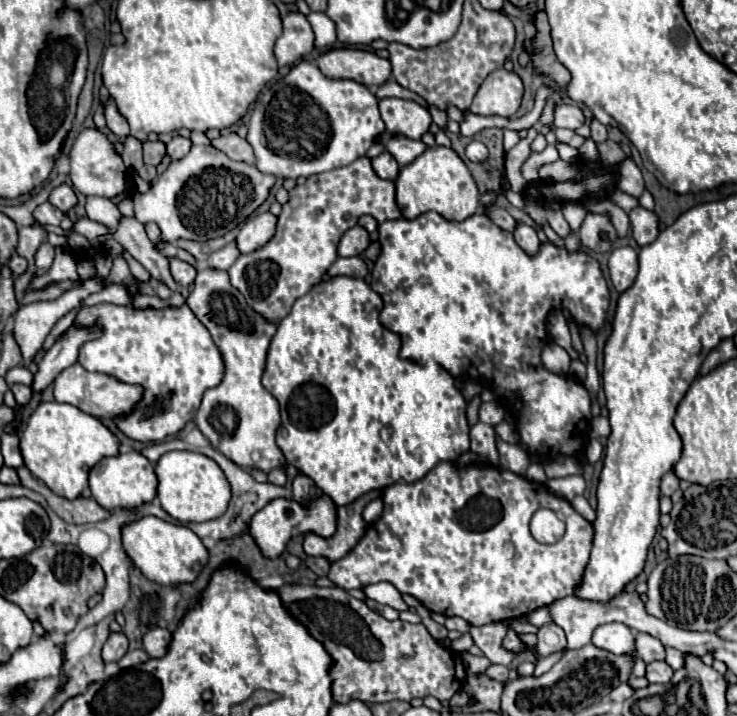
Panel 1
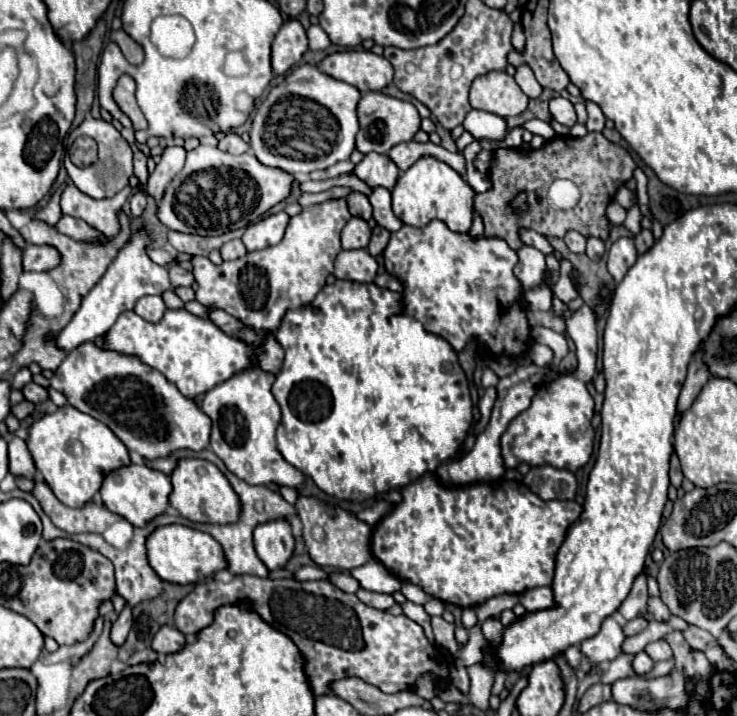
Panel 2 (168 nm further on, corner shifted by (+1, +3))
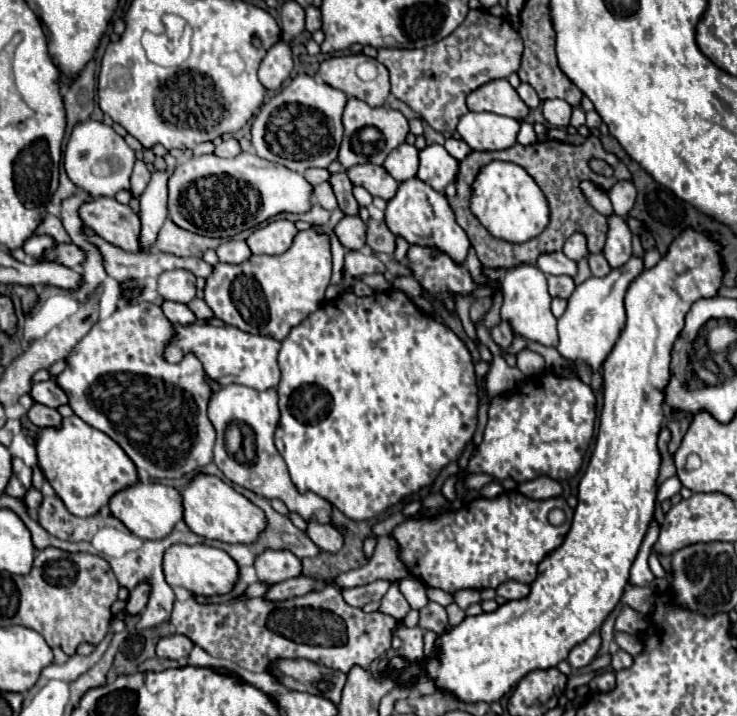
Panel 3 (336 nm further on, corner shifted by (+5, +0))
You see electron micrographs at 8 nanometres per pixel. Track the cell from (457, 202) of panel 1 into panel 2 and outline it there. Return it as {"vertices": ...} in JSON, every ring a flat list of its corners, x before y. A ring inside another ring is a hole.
{"vertices":[[423,156,409,170,401,172,391,196,393,212,403,220,403,224,425,226,429,220,437,218,455,232,469,232,471,228,475,190,463,180,459,172,433,156]]}

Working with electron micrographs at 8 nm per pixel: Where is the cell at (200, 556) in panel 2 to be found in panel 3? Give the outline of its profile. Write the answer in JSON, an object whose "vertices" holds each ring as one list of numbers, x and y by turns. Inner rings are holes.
{"vertices":[[173,545,163,559,165,579,171,587,185,587,187,591,203,597,225,595,233,591,239,581,239,565,221,549,209,545]]}

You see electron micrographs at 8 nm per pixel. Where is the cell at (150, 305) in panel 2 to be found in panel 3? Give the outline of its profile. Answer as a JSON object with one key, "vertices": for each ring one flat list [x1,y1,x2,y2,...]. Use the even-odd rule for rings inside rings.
{"vertices":[[143,299,121,303,111,317,97,321,77,347,73,347,65,371,57,377,57,383,69,395,69,405,75,415,107,433,139,469,149,473,151,479,181,479,213,461,215,427,207,417,207,405,213,391,201,361,193,353,187,353,183,361,175,365,163,357,163,349,175,335,173,323,159,305]]}

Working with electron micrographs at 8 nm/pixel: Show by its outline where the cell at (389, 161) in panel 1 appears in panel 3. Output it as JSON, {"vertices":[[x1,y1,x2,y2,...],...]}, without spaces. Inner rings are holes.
{"vertices":[[365,163,351,167,347,175,353,185,365,187,373,197,389,201,397,193,397,181,383,167,373,167,371,163]]}

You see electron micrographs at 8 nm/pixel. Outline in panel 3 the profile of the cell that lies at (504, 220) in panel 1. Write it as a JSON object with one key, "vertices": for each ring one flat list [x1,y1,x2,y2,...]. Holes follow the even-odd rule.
{"vertices":[[563,253,541,255,541,263,537,263,537,267,545,275,569,275,569,277,577,275,577,263,567,259]]}

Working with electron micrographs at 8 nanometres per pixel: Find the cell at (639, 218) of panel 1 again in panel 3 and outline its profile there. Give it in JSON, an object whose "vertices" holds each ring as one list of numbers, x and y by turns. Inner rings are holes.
{"vertices":[[631,257,623,267,613,269,605,277,589,277,581,285,575,287,573,295,567,299,567,309,559,317,557,333,559,345,557,351,565,359,579,359,593,369,599,369,611,349,615,347,623,327,625,327,625,307,623,297,629,283,643,271,643,261,639,257]]}

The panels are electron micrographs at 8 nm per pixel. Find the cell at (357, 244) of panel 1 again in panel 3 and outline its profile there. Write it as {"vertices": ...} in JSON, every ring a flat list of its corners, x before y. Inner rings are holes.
{"vertices":[[345,215,335,227,335,235,339,237,341,245,345,249,353,249,353,251,365,247,365,231,367,231,367,227,361,221,361,217,357,217,357,215,353,215,353,217]]}

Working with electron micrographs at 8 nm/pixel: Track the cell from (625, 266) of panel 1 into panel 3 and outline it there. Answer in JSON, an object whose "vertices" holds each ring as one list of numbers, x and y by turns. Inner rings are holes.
{"vertices":[[615,213,607,217,607,225,609,229,607,229,607,243,603,255,607,257,609,265,617,269,631,259,631,231,625,219]]}

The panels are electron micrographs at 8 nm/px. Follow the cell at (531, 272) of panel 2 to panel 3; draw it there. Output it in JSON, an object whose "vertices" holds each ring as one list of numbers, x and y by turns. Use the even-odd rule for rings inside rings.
{"vertices":[[513,267,501,279,503,307,501,319,505,319,513,333,521,335,527,341,537,341,545,347,557,345,557,319,551,313,551,295,547,291,547,279,537,267]]}

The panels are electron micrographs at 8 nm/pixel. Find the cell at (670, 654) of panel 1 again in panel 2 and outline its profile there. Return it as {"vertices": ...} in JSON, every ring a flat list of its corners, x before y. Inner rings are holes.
{"vertices":[[657,640,657,642,647,644,645,652,647,652,647,654,649,654,649,656,655,660,655,662,659,662,659,660,669,660,669,658,673,656,671,646,669,646,665,640]]}

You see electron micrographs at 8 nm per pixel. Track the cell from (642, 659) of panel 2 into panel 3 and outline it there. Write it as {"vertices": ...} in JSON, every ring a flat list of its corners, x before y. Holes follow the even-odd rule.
{"vertices":[[617,649,617,651,611,653,611,667,613,667,613,671,621,671,621,669,631,667,631,665,633,665,633,657,627,651]]}

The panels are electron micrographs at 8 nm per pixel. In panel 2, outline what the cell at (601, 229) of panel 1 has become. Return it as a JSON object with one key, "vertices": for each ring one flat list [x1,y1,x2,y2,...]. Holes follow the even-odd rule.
{"vertices":[[593,236,587,238,587,256,591,260,599,260,603,256,603,252,605,252,605,244,601,238,593,238]]}

